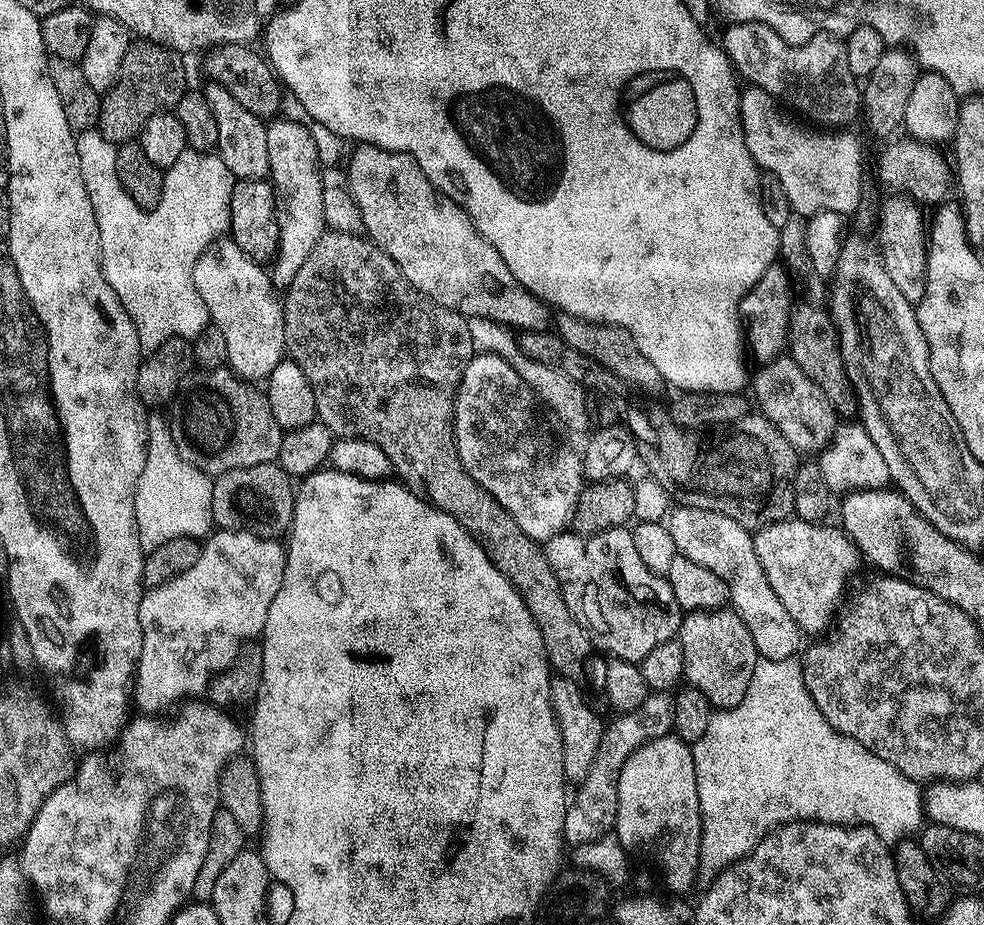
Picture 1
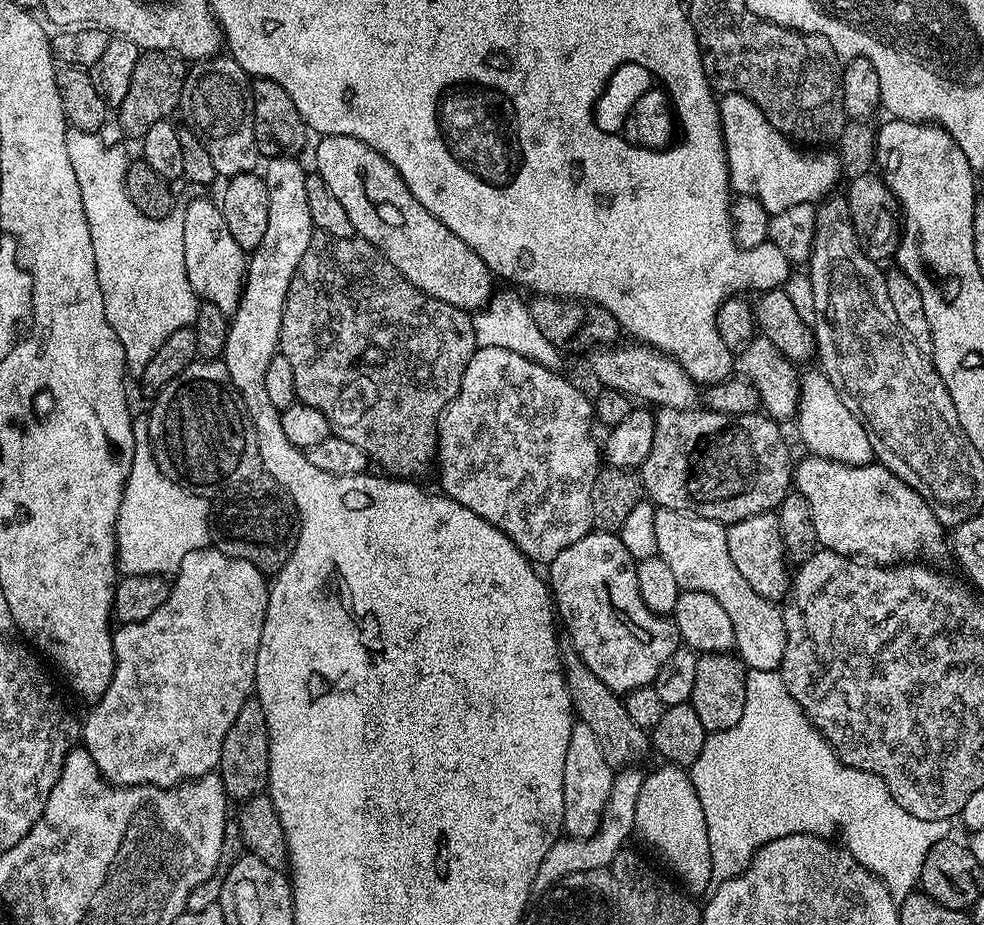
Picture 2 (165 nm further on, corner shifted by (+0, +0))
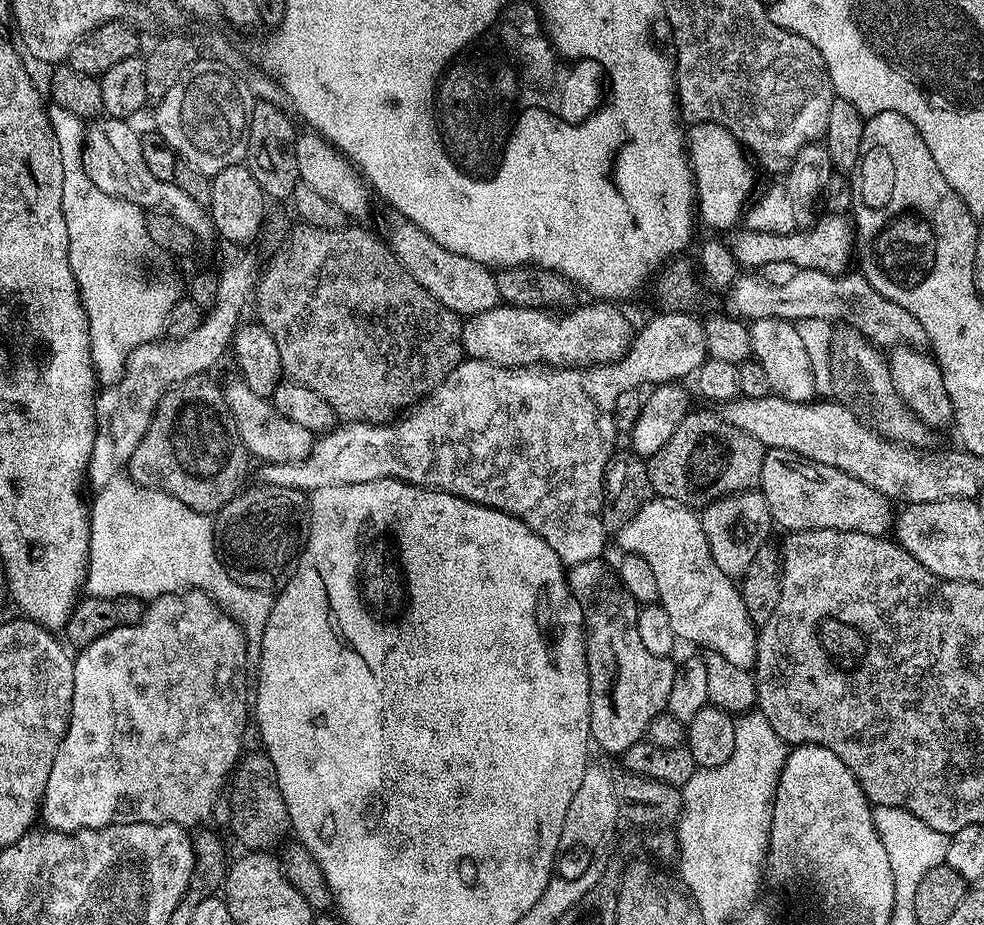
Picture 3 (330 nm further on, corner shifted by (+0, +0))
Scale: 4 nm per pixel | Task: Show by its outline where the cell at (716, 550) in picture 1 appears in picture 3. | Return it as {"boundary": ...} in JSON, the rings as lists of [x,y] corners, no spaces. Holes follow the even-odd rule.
{"boundary":[[[656,496],[620,528],[618,539],[625,553],[638,553],[650,562],[658,582],[658,604],[665,608],[677,641],[706,644],[734,666],[755,669],[757,625],[752,623],[737,581],[718,570],[699,515],[693,509]]]}

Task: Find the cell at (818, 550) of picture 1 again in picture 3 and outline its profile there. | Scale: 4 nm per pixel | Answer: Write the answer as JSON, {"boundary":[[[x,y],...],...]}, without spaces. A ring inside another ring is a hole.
{"boundary":[[[759,490],[737,492],[734,496],[724,496],[713,504],[707,504],[699,513],[700,525],[706,534],[710,554],[718,562],[718,570],[733,578],[743,577],[744,572],[754,562],[758,546],[769,539],[768,531],[774,528],[774,521],[766,506],[764,493]]]}

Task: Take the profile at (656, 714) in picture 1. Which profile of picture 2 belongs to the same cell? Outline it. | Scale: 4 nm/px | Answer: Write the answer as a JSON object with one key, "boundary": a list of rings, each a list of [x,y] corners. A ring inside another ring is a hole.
{"boundary":[[[629,766],[619,769],[612,777],[612,789],[608,805],[600,819],[598,830],[585,840],[561,838],[546,850],[546,858],[542,858],[542,866],[538,866],[538,874],[534,878],[533,893],[543,894],[570,874],[578,874],[582,870],[598,870],[608,868],[612,859],[620,853],[620,849],[629,843],[628,835],[634,832],[634,806],[638,804],[638,790],[642,786],[645,773],[639,772],[639,767]]]}

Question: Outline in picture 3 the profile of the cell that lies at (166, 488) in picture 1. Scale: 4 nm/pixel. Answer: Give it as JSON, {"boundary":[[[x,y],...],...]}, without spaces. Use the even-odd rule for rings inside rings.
{"boundary":[[[127,474],[104,481],[99,485],[97,492],[100,493],[90,500],[92,525],[86,581],[87,595],[111,600],[119,596],[133,596],[136,600],[151,602],[157,596],[164,596],[168,592],[180,589],[199,590],[231,613],[243,629],[249,649],[259,649],[262,634],[266,630],[266,622],[270,622],[273,593],[266,590],[250,590],[234,582],[234,578],[230,578],[230,574],[224,569],[224,563],[220,561],[220,555],[216,552],[213,521],[205,513],[190,510],[166,491],[135,484]]]}

